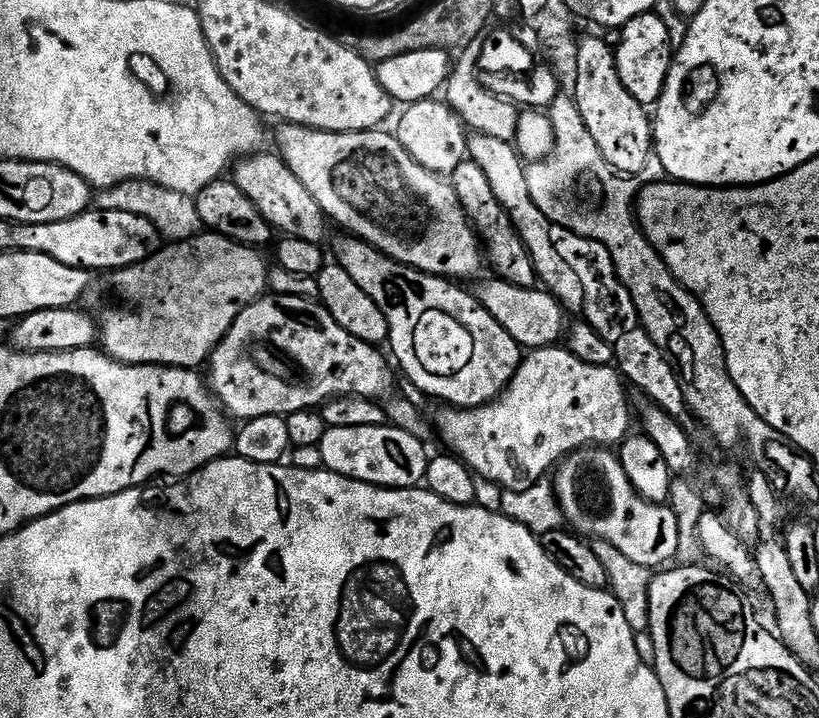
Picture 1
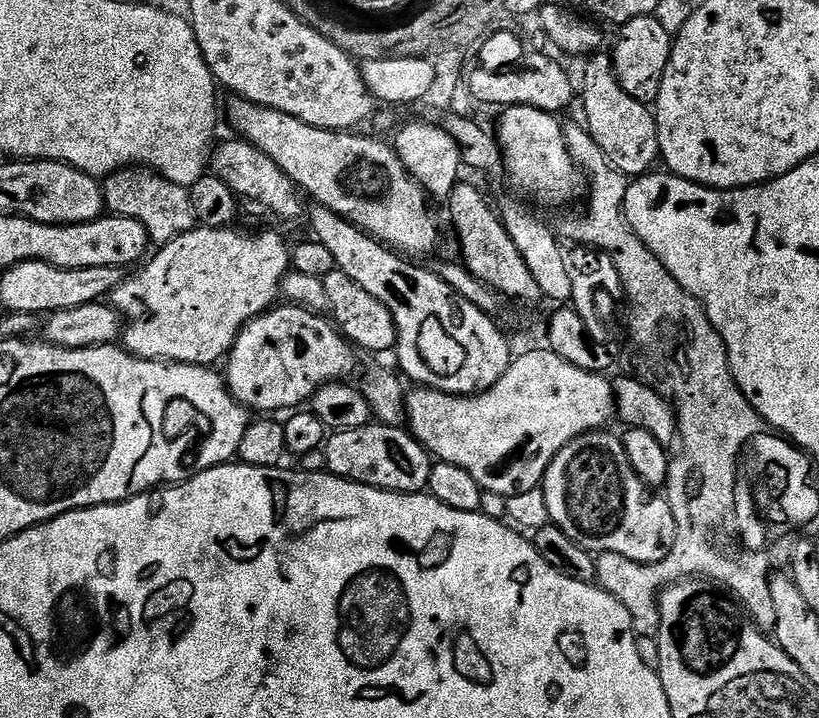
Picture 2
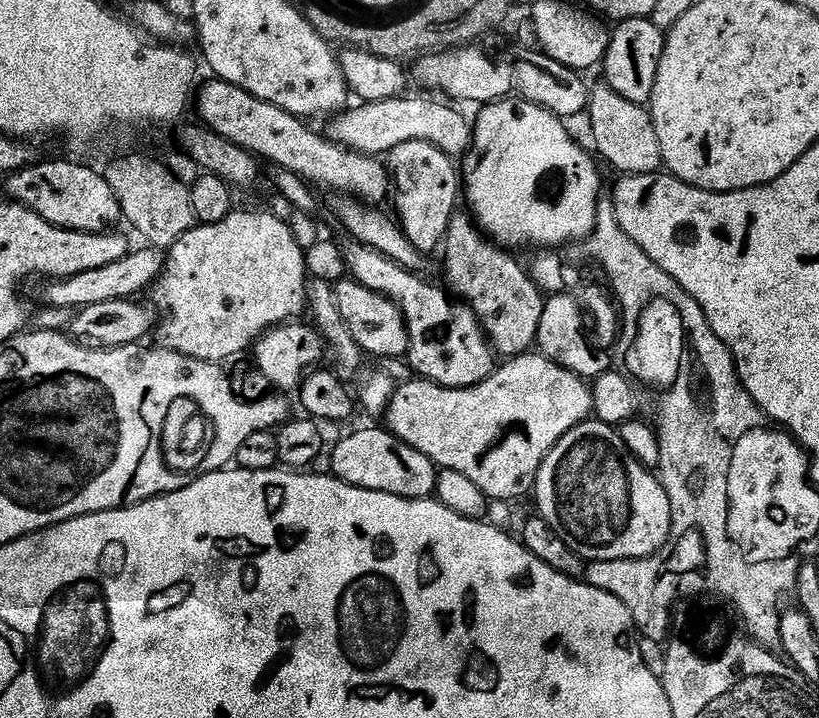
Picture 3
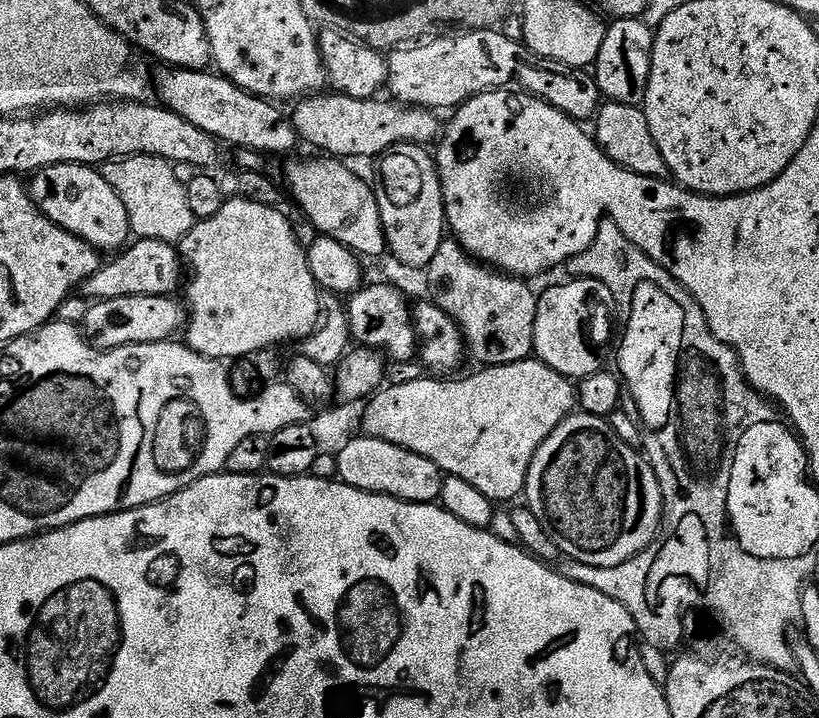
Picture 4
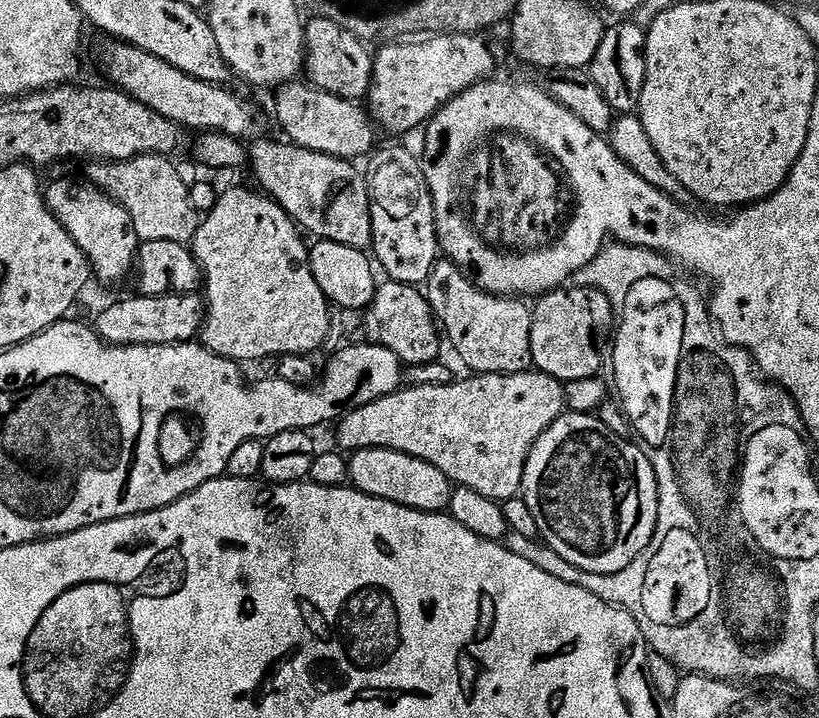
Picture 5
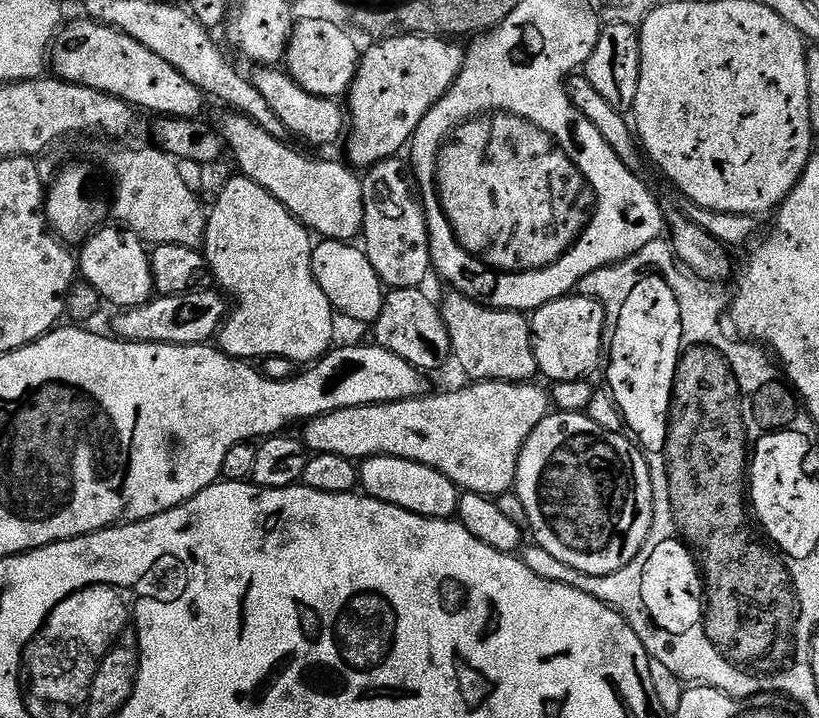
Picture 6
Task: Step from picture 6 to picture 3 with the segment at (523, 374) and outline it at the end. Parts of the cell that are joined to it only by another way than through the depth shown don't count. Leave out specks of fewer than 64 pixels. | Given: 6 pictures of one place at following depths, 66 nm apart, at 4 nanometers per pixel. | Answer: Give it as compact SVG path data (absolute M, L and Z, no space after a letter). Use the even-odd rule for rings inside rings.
M457 214L453 216L448 232L444 235L442 253L444 252L444 264L442 260L442 272L448 275L447 287L453 293L457 292L459 299L472 309L474 315L480 320L484 328L484 335L488 337L489 344L501 357L511 358L523 356L529 351L528 347L536 344L538 334L538 322L542 322L542 310L544 309L545 293L533 282L529 269L524 268L515 260L511 251L505 250L501 245L493 242L485 236L471 215Z

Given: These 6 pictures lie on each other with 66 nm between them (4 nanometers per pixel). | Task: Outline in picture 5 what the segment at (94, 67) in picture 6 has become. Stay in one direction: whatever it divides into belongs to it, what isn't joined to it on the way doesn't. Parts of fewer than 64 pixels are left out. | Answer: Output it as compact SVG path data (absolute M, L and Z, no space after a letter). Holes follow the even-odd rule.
M108 42L104 48L104 72L120 91L150 106L150 110L162 114L162 118L170 118L170 122L180 125L181 129L197 128L195 131L200 134L221 132L248 138L256 128L256 112L244 104L242 97L227 92L229 89L219 84L190 78L190 74L182 74L182 70L170 66L170 62L162 62L162 58L154 58L154 54L146 54L146 50L138 50L133 44Z

